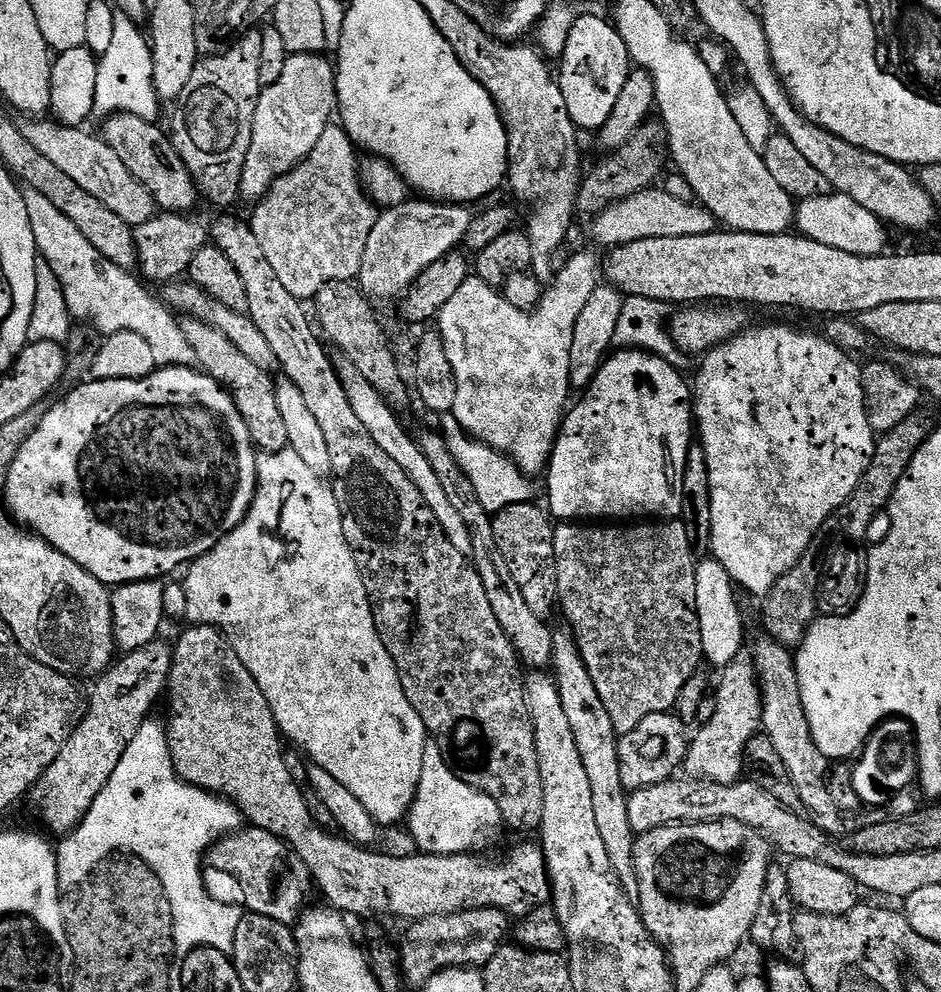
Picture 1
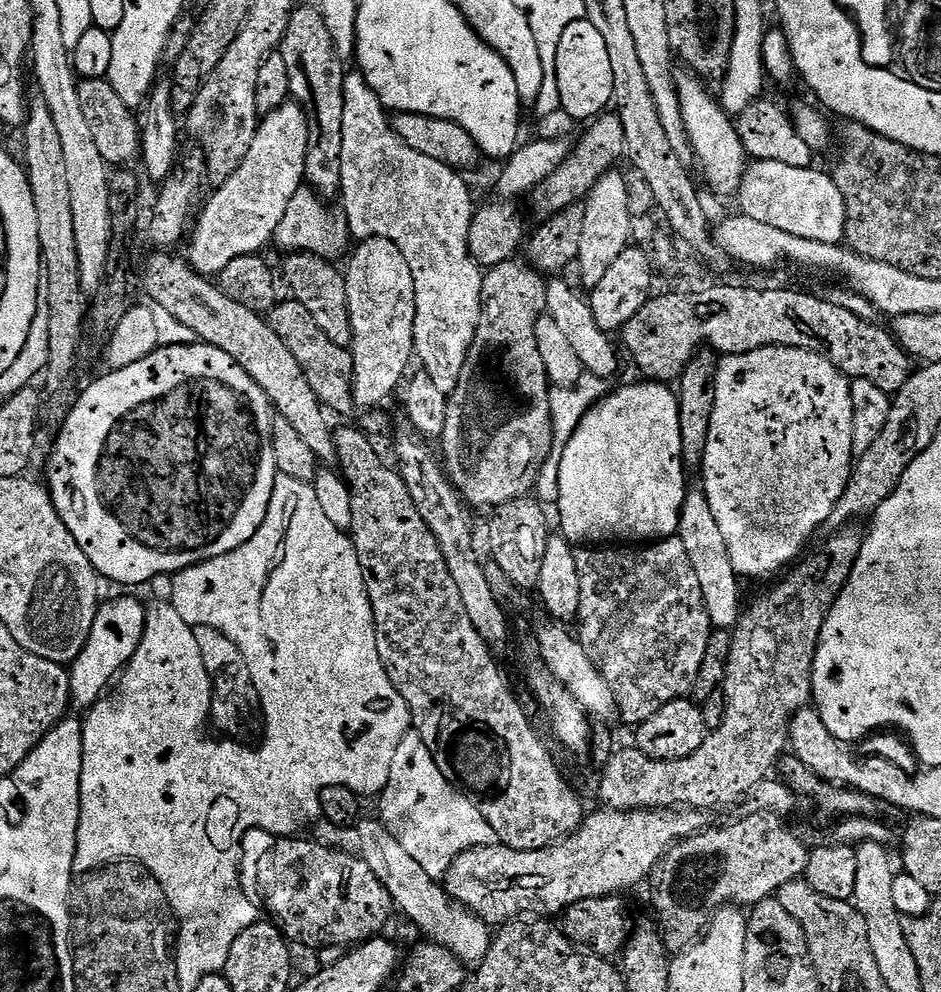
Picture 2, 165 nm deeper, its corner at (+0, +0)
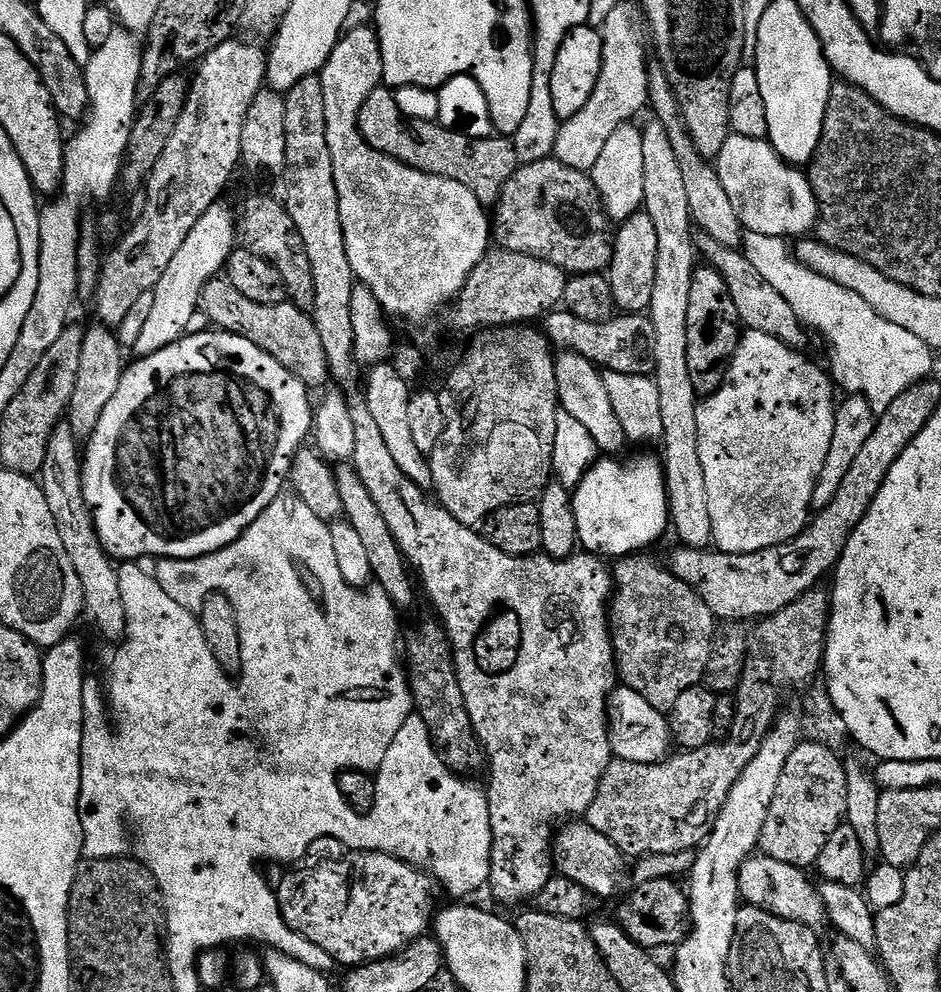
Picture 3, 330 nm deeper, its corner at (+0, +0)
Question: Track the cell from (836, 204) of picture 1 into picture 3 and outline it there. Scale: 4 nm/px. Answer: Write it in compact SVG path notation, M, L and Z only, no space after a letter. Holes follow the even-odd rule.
M735 134L728 136L726 146L722 146L722 154L718 158L718 171L722 186L726 186L726 195L730 197L730 202L734 202L734 210L738 210L738 218L747 231L785 238L804 238L815 229L816 222L820 219L820 207L811 179L805 173L803 176L799 167L787 164L767 139L742 138Z

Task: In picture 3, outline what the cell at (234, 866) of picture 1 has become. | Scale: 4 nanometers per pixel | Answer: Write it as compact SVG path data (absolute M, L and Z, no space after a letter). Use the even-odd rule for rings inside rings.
M355 851L305 876L284 876L280 888L278 884L278 899L286 926L302 934L302 938L310 938L314 946L322 946L329 961L336 963L337 960L347 966L359 966L369 960L385 960L387 956L397 955L429 931L430 921L438 908L436 892L432 889L434 880L429 873L385 852Z

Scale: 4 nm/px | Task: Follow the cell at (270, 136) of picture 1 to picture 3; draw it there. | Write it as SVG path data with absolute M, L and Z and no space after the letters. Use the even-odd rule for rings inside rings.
M218 202L198 218L198 226L190 230L190 238L182 242L178 254L170 266L166 266L166 274L158 282L152 292L154 307L150 310L150 319L142 330L142 338L138 338L134 349L137 357L149 356L179 340L193 327L192 319L198 316L200 296L204 287L217 279L225 271L232 253L238 247L238 220L224 202Z

